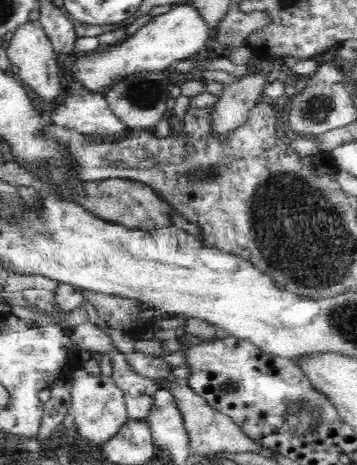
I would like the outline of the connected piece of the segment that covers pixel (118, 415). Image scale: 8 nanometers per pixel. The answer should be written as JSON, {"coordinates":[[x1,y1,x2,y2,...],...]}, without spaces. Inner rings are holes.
{"coordinates":[[82,363,76,364,72,377,71,413,77,430,83,438,104,446,119,434,120,428,129,420,123,389,109,376,85,372]]}

